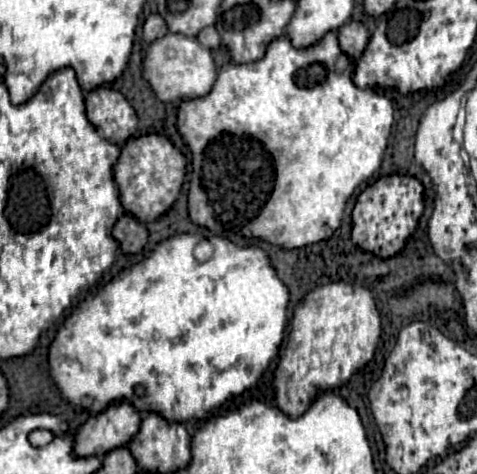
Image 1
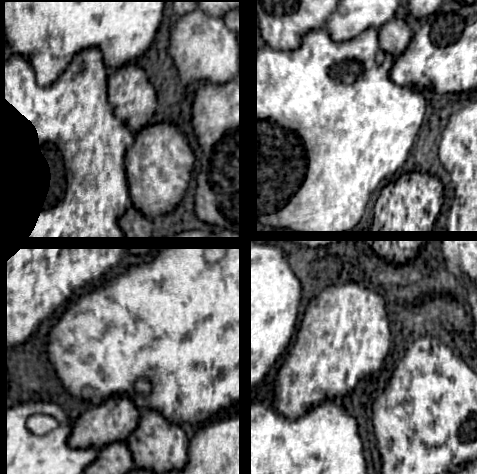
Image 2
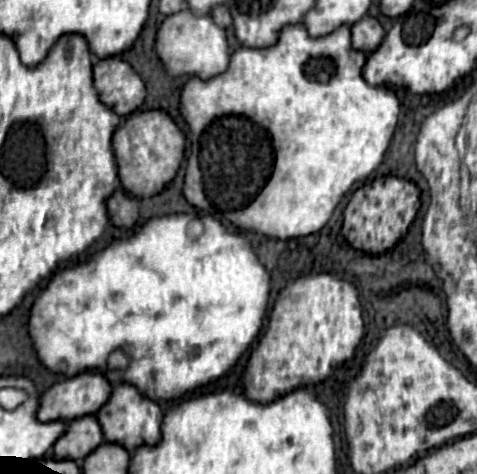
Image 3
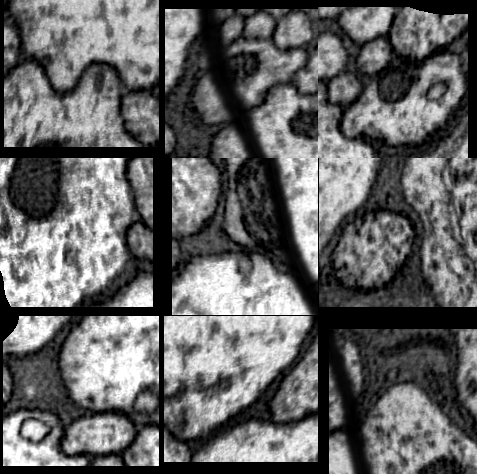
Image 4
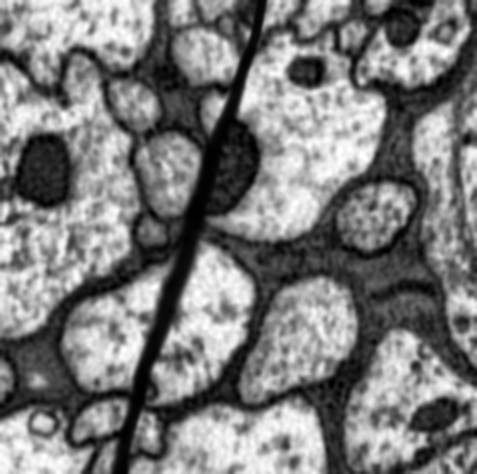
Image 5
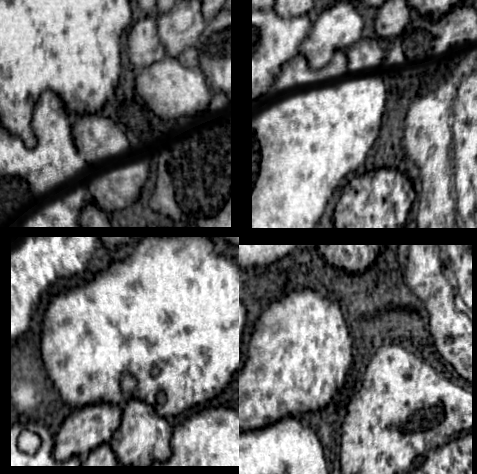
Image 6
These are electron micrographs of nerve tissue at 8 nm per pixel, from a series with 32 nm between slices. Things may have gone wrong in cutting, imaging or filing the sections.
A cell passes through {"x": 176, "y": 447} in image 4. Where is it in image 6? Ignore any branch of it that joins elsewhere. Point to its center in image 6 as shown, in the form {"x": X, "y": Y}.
{"x": 142, "y": 438}

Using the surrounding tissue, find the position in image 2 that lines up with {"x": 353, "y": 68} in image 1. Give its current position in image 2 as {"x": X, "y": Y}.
{"x": 392, "y": 66}

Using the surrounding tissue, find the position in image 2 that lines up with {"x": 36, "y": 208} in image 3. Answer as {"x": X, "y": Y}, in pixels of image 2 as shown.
{"x": 53, "y": 226}

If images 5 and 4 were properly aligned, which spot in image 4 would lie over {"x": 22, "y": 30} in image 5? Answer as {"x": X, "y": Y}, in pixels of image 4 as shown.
{"x": 48, "y": 35}

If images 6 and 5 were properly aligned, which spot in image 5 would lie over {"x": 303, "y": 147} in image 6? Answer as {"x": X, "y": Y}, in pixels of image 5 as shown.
{"x": 304, "y": 154}

